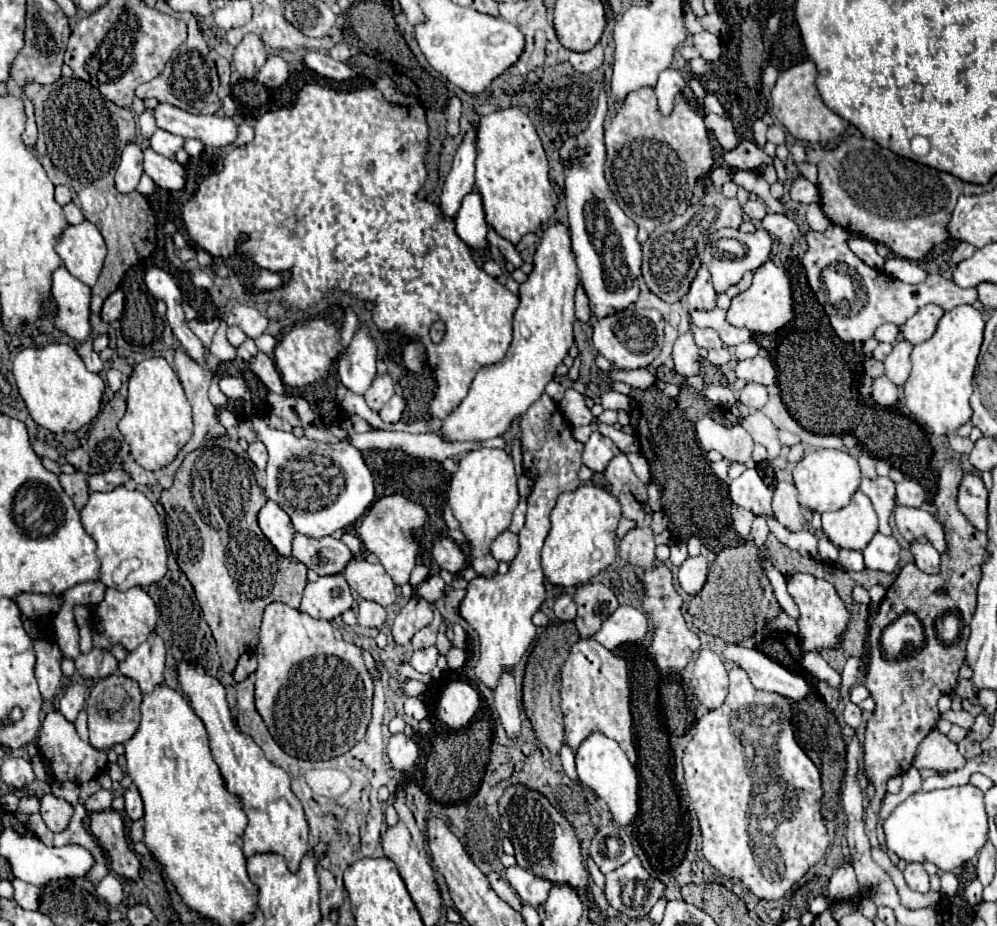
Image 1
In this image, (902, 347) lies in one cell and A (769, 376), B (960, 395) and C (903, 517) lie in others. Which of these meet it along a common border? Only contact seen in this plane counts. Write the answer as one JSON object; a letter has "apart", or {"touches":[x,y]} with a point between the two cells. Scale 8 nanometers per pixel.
{"A":"apart","B":{"touches":[911,367]},"C":"apart"}

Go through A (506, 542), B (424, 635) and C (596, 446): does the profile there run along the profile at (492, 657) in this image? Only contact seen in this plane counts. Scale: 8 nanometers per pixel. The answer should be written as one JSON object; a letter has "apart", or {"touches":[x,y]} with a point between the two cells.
{"A":{"touches":[518,548]},"B":"apart","C":{"touches":[581,454]}}

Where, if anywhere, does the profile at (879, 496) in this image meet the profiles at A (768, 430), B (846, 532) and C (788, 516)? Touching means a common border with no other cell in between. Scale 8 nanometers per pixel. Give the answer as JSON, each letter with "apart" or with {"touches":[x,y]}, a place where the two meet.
{"A":"apart","B":{"touches":[872,506]},"C":"apart"}

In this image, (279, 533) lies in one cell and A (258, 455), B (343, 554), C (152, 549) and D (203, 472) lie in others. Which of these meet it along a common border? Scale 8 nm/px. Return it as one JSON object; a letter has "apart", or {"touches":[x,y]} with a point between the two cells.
{"A":"apart","B":{"touches":[291,544]},"C":"apart","D":{"touches":[266,536]}}

